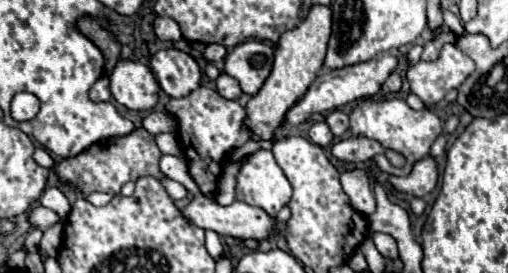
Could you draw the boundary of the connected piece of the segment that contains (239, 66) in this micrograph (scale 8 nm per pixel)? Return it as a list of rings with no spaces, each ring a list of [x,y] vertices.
[[[246,40],[228,52],[224,58],[224,72],[240,82],[244,94],[254,96],[270,74],[272,58],[272,46],[258,40]]]

